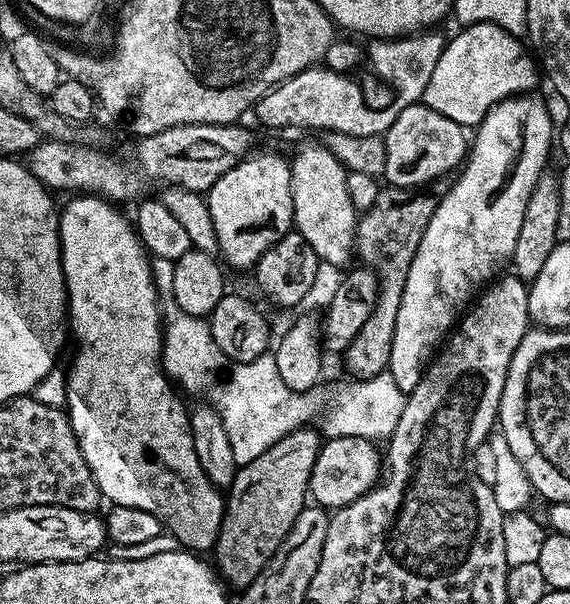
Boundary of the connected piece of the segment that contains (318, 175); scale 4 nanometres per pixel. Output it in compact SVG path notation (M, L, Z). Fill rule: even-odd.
M326 145L303 146L290 159L291 195L293 196L294 229L317 252L320 263L346 267L355 254L355 224L357 211L349 200L348 171L327 150Z

